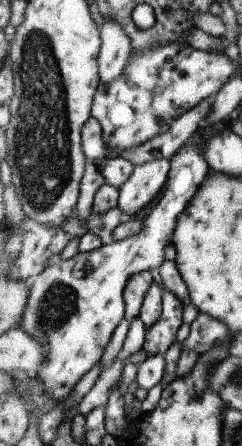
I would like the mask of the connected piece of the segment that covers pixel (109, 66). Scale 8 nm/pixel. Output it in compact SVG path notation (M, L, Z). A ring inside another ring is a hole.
M105 20L100 31L102 44L98 62L101 82L110 84L124 74L133 55L132 42L124 28L114 20Z

